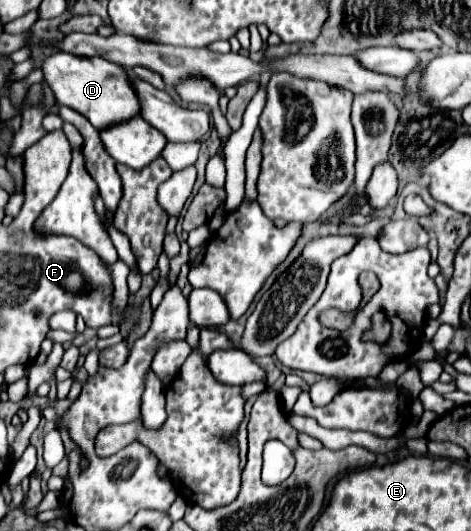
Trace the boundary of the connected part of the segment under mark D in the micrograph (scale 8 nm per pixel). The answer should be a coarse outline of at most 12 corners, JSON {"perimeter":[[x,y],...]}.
{"perimeter":[[57,52],[43,62],[57,104],[97,130],[141,116],[129,72]]}

